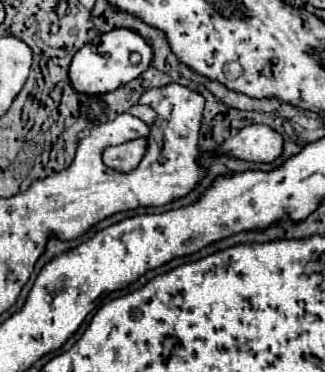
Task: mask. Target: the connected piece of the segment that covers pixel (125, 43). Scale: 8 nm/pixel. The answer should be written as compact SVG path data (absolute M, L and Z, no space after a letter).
M113 29L109 33L99 35L83 49L79 49L69 65L69 79L75 91L85 95L103 95L111 93L135 77L139 77L151 65L151 47L133 31Z

